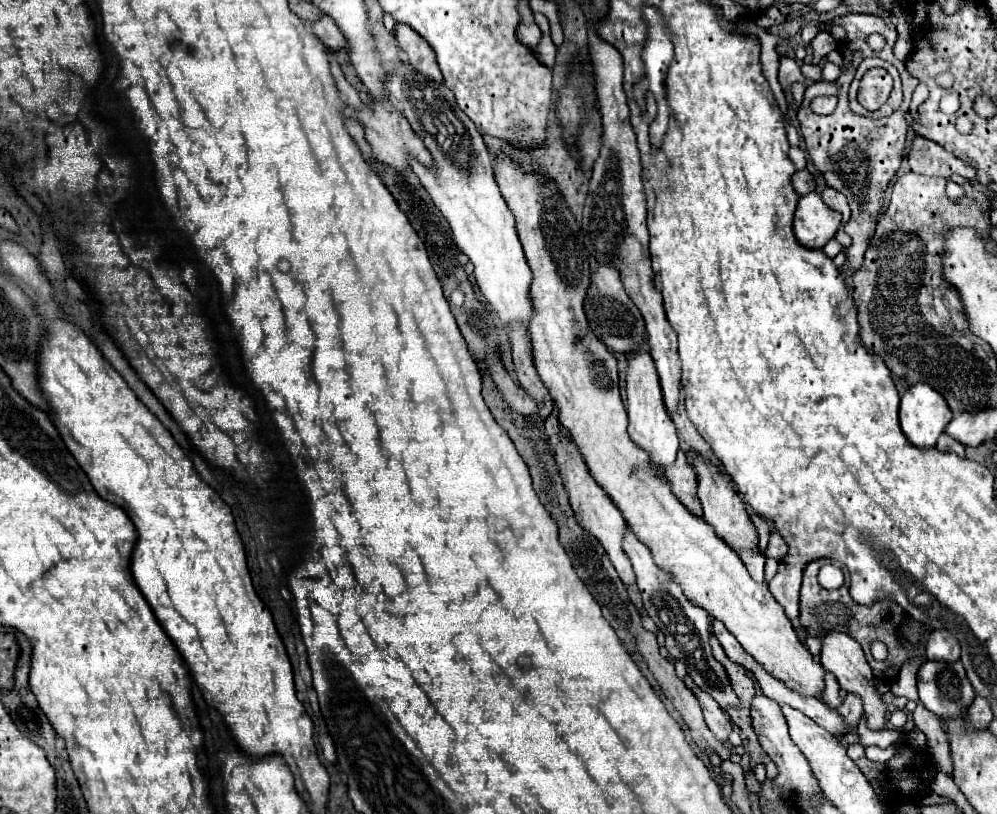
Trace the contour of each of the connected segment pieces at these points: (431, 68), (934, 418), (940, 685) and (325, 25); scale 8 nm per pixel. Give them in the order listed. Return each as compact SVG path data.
M404 23L396 25L394 35L398 39L400 49L406 53L408 63L412 67L416 67L416 71L424 73L428 79L442 83L442 73L436 65L436 57L432 55L432 49L428 47L428 43L416 31L412 31L412 27L408 27Z
M916 383L912 385L906 395L900 399L900 427L906 435L906 439L920 449L934 449L936 447L936 439L940 437L940 433L944 431L944 427L950 423L952 413L948 409L948 405L944 403L944 397L938 391L932 391L932 387L924 385L924 383Z
M926 661L918 669L918 695L924 707L938 715L944 723L960 717L976 699L960 661Z
M326 15L320 17L318 21L312 23L310 29L312 29L312 33L314 33L316 37L320 37L320 39L324 41L324 45L330 47L332 51L344 47L344 37L342 37L340 29L336 27L336 23L334 23L330 17L326 17Z

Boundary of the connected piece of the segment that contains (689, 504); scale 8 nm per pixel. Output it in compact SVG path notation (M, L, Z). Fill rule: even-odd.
M680 449L680 455L676 457L676 463L672 465L672 471L668 471L668 481L672 487L672 493L676 499L692 513L702 517L702 505L696 495L696 471L694 467L688 467L688 461L684 461L684 451Z

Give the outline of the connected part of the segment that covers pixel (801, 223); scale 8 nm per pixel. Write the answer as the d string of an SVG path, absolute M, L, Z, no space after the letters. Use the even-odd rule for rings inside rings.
M818 193L800 197L794 213L794 235L808 249L822 249L838 231L840 213L826 207Z

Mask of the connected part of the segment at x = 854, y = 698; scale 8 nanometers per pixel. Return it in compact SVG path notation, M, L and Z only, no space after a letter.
M848 693L842 703L842 709L838 709L838 711L844 713L844 719L848 719L848 723L852 723L852 727L856 727L858 719L862 715L862 699L858 695Z

